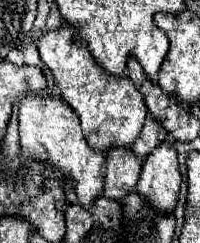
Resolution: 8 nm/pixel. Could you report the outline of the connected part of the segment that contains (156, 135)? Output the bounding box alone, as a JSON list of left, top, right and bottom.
[132,113,166,159]

